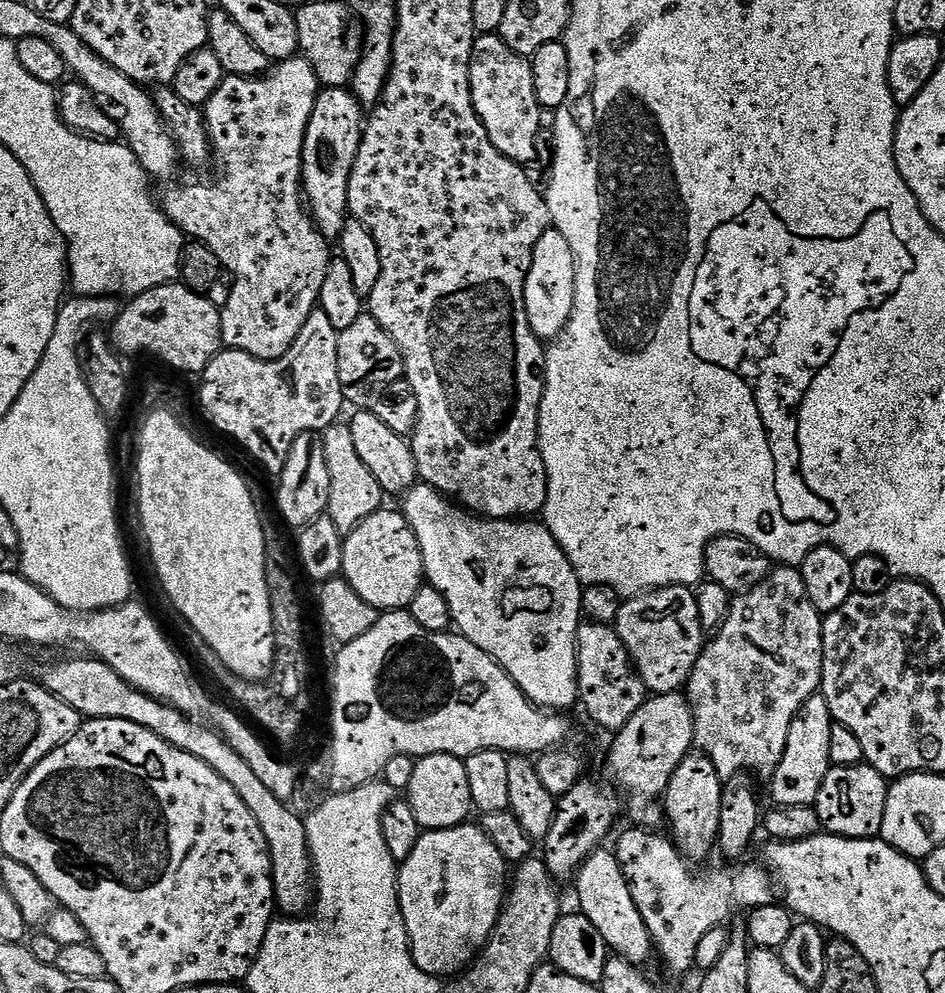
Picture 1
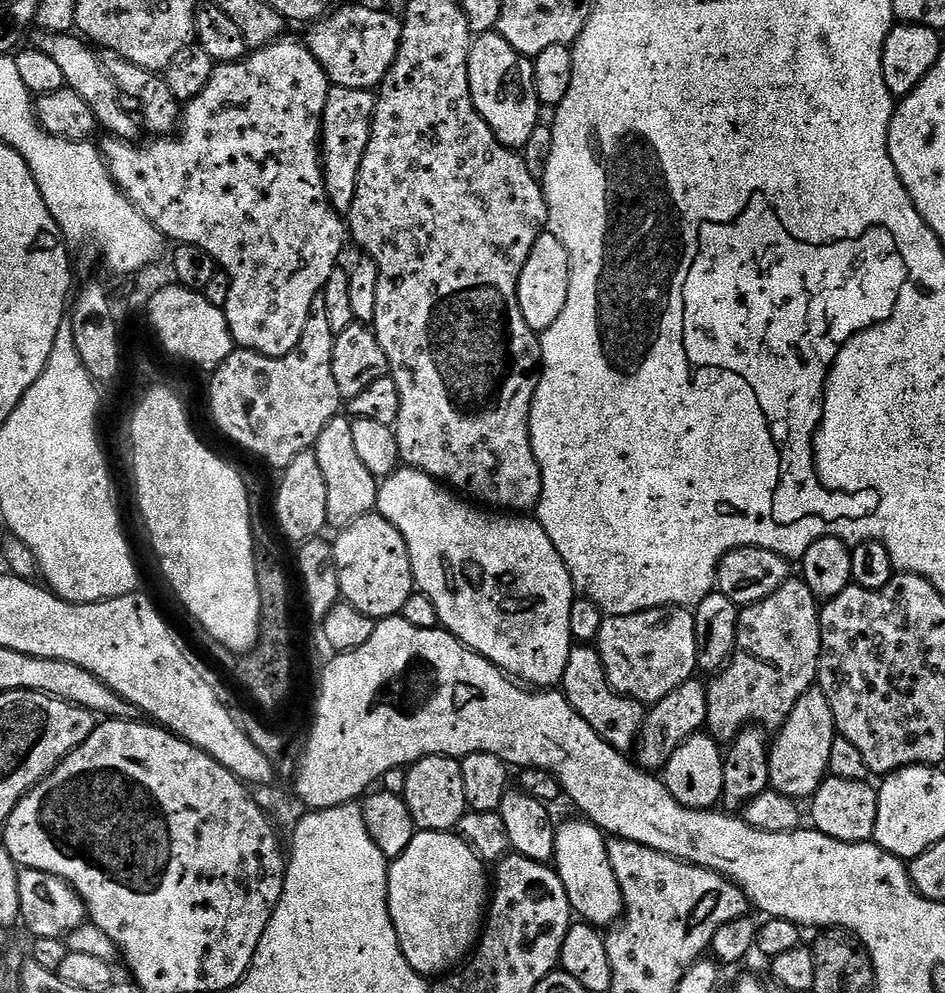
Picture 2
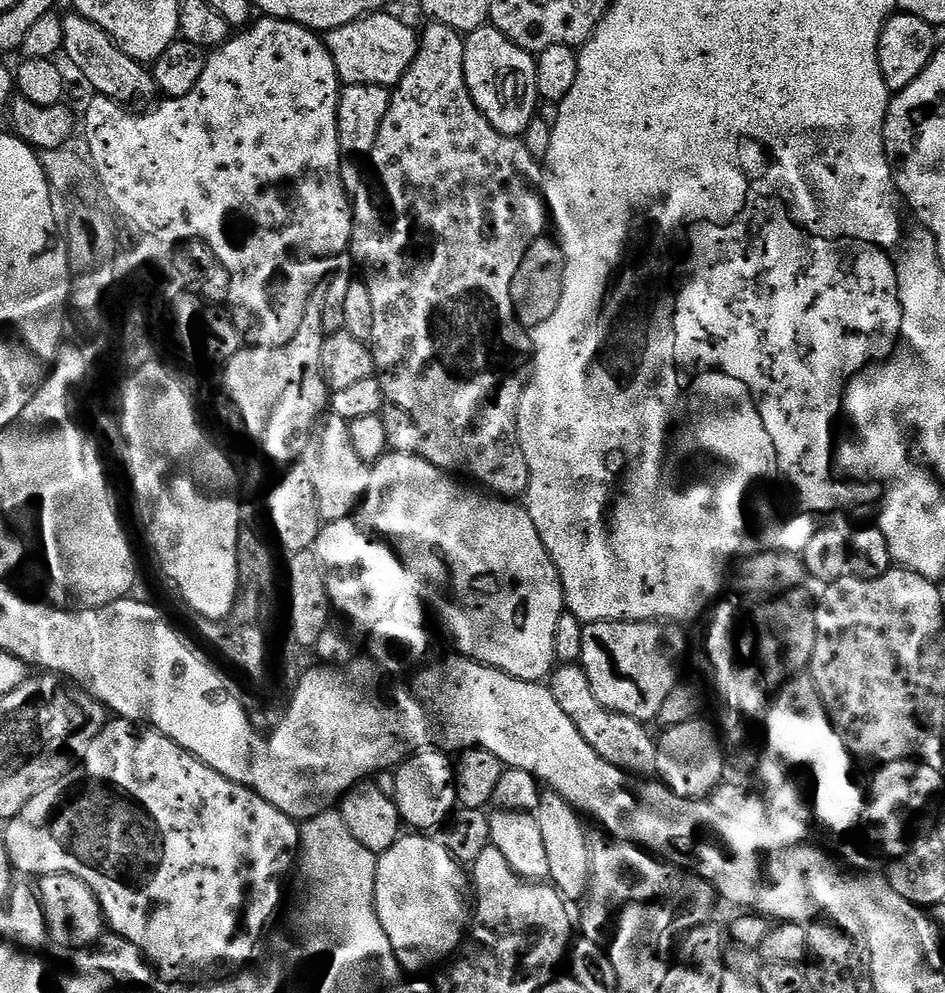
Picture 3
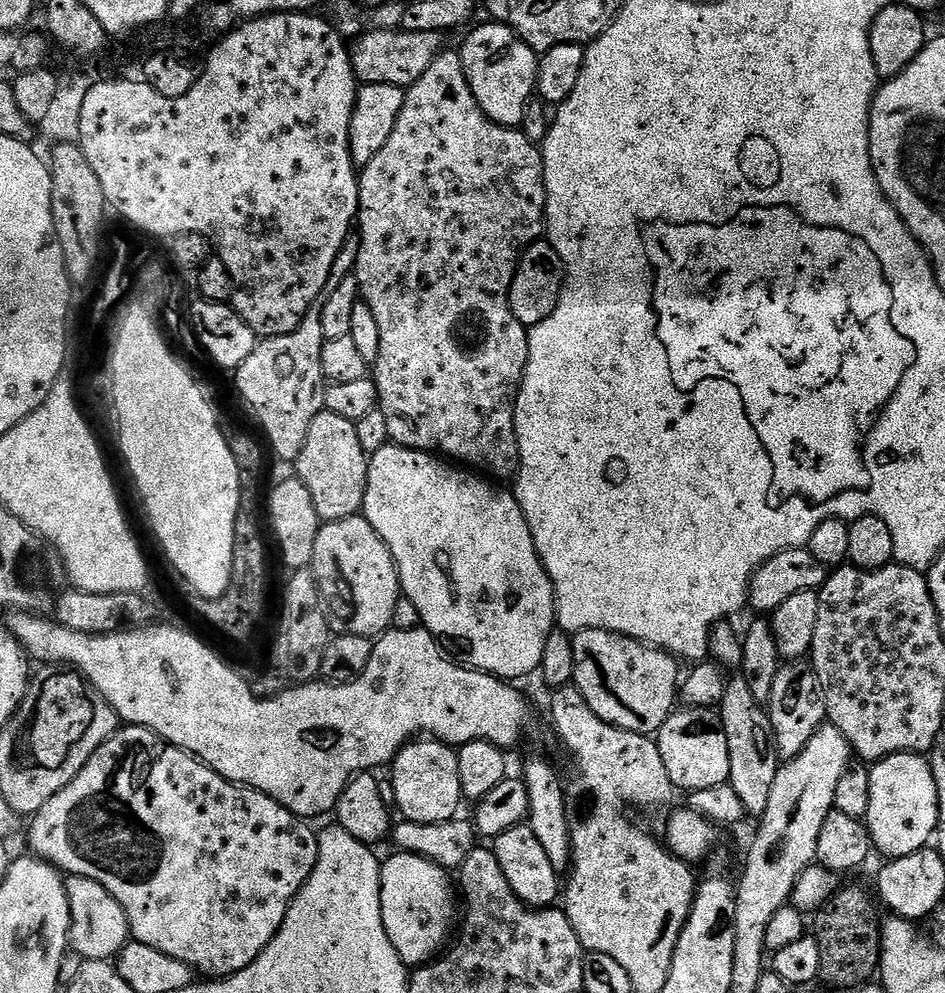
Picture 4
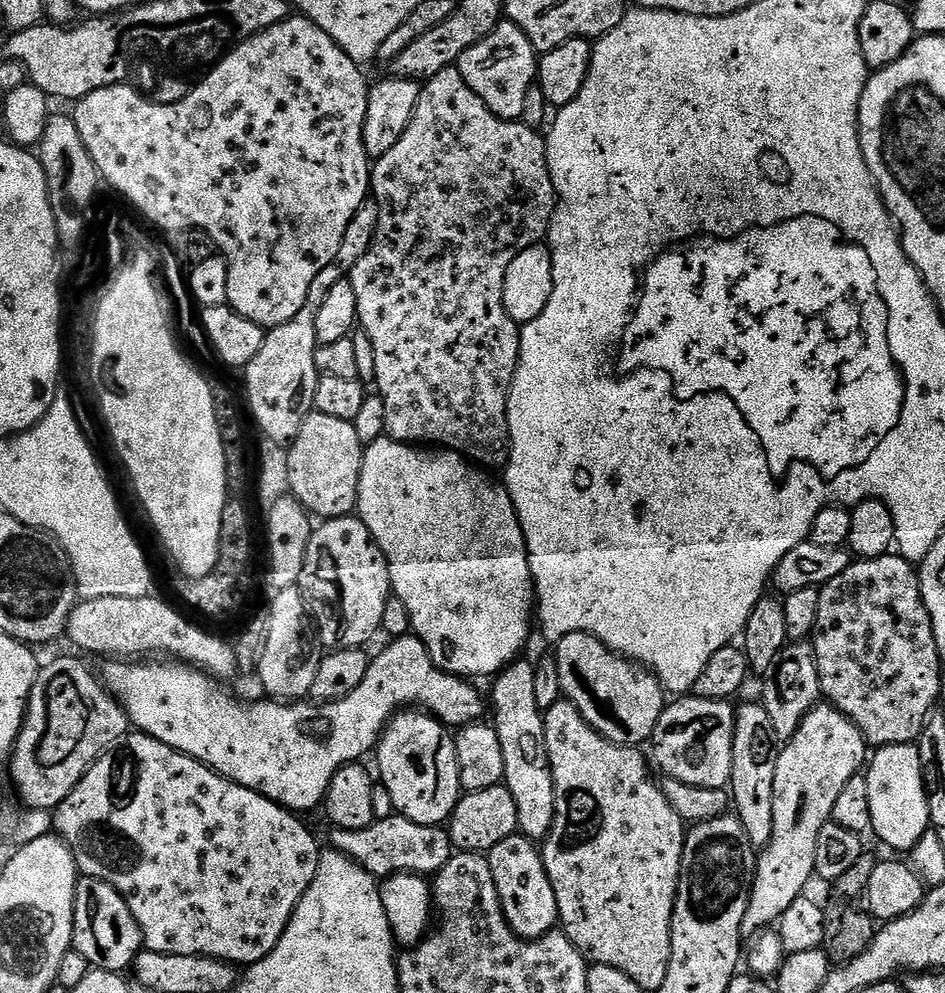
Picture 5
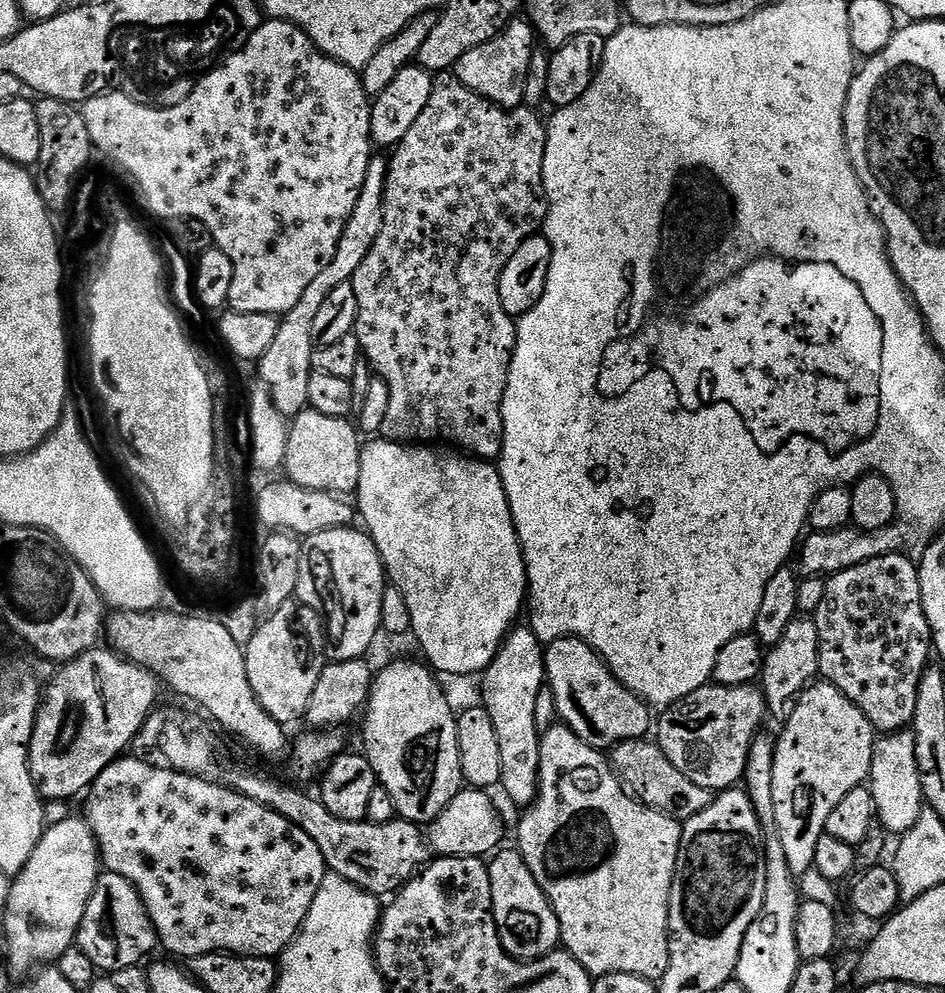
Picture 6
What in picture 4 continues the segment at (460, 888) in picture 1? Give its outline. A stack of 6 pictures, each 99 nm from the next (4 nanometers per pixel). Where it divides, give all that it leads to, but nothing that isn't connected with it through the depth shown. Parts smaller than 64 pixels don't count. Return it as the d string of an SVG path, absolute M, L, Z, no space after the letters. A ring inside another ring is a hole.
M397 851L395 855L389 860L385 859L380 866L382 922L386 926L386 934L390 934L394 950L398 950L398 958L402 958L406 966L427 964L449 943L448 931L451 930L452 919L456 916L456 900L458 904L454 880L453 877L452 880L448 877L451 876L449 869L440 868L433 860L416 856L413 852Z

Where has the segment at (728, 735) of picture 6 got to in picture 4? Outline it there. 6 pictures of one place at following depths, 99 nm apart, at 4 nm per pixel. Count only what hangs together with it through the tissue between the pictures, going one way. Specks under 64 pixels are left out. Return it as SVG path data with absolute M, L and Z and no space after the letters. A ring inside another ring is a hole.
M681 707L666 718L654 739L662 754L662 762L666 762L666 774L670 774L670 782L677 789L690 793L728 783L730 750L726 746L726 730L719 711Z

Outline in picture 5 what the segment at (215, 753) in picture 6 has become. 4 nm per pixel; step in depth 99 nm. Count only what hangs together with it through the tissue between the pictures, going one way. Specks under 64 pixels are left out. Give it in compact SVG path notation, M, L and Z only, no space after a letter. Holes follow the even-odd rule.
M399 814L385 820L376 819L362 830L336 828L333 833L331 847L356 860L371 876L377 878L396 876L399 872L415 872L425 878L432 878L442 871L454 855L447 827L419 824Z

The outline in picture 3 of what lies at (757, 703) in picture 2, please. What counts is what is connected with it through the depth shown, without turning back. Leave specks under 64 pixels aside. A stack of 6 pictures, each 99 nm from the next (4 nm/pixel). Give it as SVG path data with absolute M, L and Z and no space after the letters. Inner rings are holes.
M803 587L795 588L785 596L771 600L755 613L756 616L756 652L760 655L758 667L763 679L769 685L783 685L785 682L809 671L814 654L814 642L816 641L816 606L814 596L804 592Z

